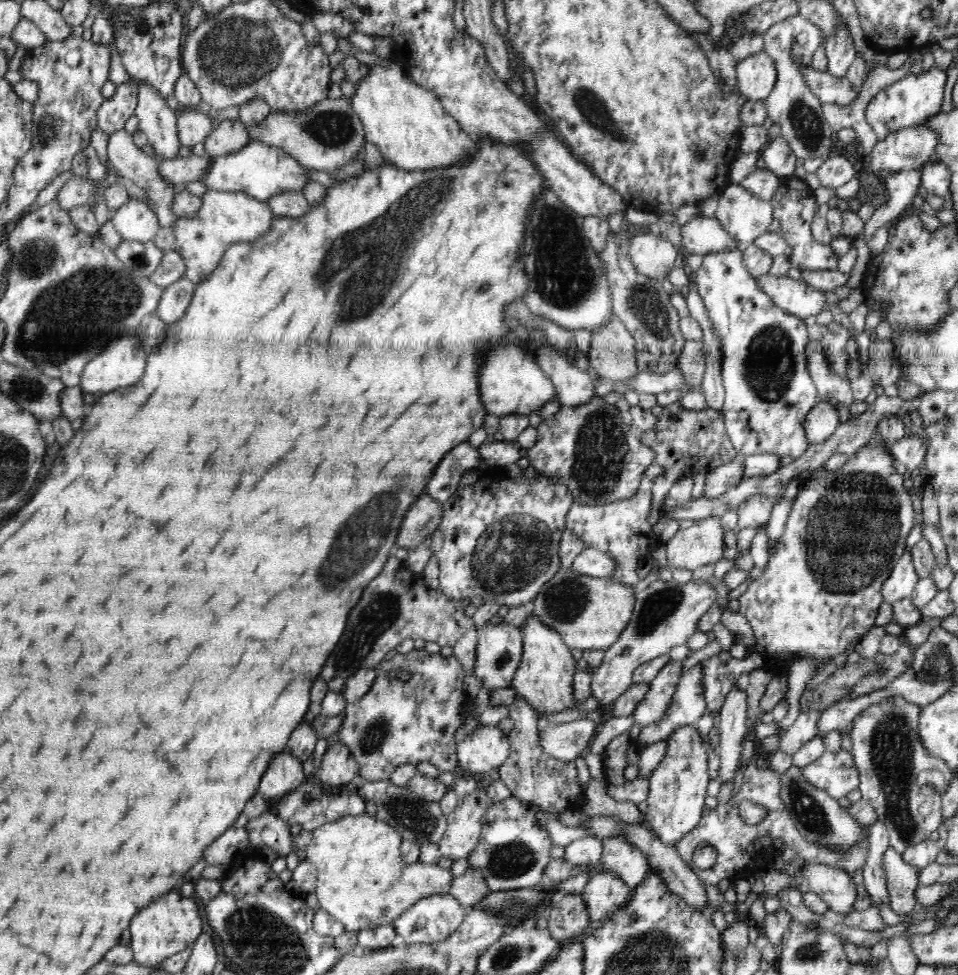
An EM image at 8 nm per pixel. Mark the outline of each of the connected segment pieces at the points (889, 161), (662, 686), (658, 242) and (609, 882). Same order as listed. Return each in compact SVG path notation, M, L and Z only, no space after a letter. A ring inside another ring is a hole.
M926 125L902 128L888 134L884 140L876 142L872 153L865 156L866 172L885 175L891 172L902 172L920 168L926 165L935 155L938 144L938 133Z
M670 659L668 664L651 680L644 698L633 710L636 726L643 728L664 716L682 673L682 663Z
M656 230L630 236L630 260L640 274L650 279L665 279L674 268L679 253L677 248Z
M600 870L592 876L581 892L588 907L590 923L618 909L628 898L630 891L628 885L616 873Z

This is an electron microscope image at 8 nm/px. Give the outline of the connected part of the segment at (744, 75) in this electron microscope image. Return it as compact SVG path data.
M761 51L737 64L738 90L746 100L766 101L777 80L774 60Z

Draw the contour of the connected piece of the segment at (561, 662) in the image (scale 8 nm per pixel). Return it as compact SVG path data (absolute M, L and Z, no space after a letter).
M533 614L528 615L525 626L521 630L523 637L523 654L518 670L514 675L512 687L539 716L542 714L556 714L574 706L574 672L576 661L570 649L564 645L560 635L548 626L542 624Z

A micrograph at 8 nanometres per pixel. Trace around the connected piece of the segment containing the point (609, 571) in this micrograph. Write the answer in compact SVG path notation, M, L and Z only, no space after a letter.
M586 546L574 562L572 562L572 571L576 575L590 576L592 578L609 578L612 579L618 572L616 558L609 553L602 553L598 548Z

